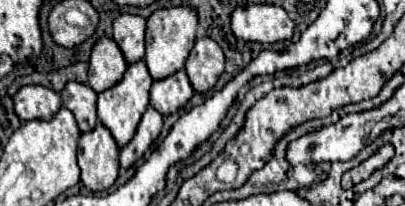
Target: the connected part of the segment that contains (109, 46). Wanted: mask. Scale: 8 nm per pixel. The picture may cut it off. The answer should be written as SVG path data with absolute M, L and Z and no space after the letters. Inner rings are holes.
M101 36L93 46L89 58L89 86L95 92L111 88L111 84L123 76L123 68L127 68L127 60L123 58L117 42L109 36Z

